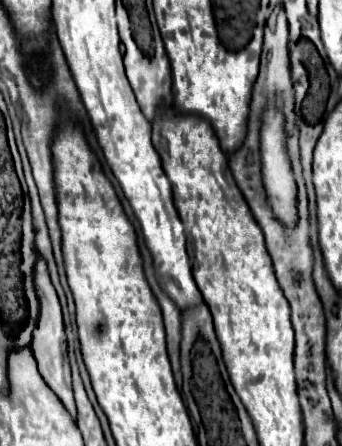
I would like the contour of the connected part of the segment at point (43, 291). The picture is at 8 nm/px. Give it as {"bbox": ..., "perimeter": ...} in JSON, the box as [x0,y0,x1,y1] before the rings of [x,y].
{"bbox":[32,252,76,418],"perimeter":[[[36,252],[36,262],[34,262],[34,286],[36,286],[36,296],[40,302],[40,316],[36,320],[36,328],[32,332],[32,352],[38,362],[38,370],[44,376],[46,384],[58,394],[62,404],[68,408],[72,418],[76,418],[76,406],[74,406],[74,394],[72,394],[72,378],[68,370],[68,356],[66,356],[66,334],[64,334],[64,322],[62,322],[62,310],[58,302],[58,294],[50,282],[48,266],[46,260],[40,252]]]}

